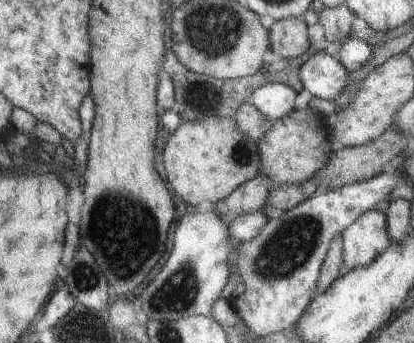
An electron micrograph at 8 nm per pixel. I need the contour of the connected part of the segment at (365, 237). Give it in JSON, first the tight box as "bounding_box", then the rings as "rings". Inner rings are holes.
{"bounding_box":[342,209,390,269],"rings":[[[377,209],[365,211],[342,232],[342,259],[351,269],[373,262],[390,243],[386,214]]]}

